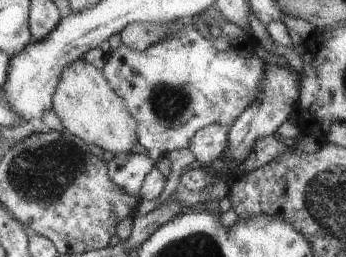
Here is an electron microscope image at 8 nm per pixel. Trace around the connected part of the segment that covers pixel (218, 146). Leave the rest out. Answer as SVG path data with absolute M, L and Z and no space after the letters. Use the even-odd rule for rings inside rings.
M219 123L199 129L190 139L186 148L197 159L196 165L208 166L220 159L229 142L228 129Z

